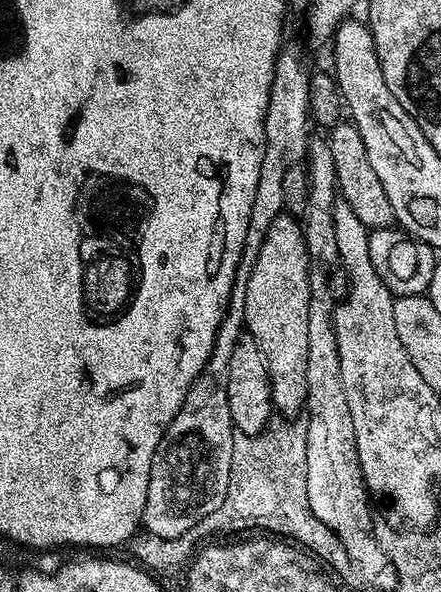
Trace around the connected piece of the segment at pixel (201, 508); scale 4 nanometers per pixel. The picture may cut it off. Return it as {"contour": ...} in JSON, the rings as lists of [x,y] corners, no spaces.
{"contour":[[[290,40],[283,41],[278,59],[274,62],[268,108],[264,116],[264,156],[260,160],[256,198],[252,200],[248,234],[244,236],[244,248],[240,264],[236,268],[232,292],[228,296],[226,314],[220,320],[208,364],[188,388],[188,396],[184,396],[180,412],[176,412],[172,424],[168,424],[152,456],[148,500],[144,504],[142,526],[148,532],[156,532],[156,536],[175,538],[185,534],[204,516],[214,512],[228,492],[232,468],[232,436],[236,432],[232,412],[228,408],[228,360],[232,360],[232,348],[236,348],[236,340],[240,340],[244,333],[244,296],[248,276],[252,276],[252,268],[256,264],[256,256],[260,254],[260,244],[264,242],[268,224],[272,224],[272,220],[283,213],[284,172],[305,159],[306,145],[312,137],[311,118],[310,74],[302,63],[302,54],[298,51],[297,44]]]}

